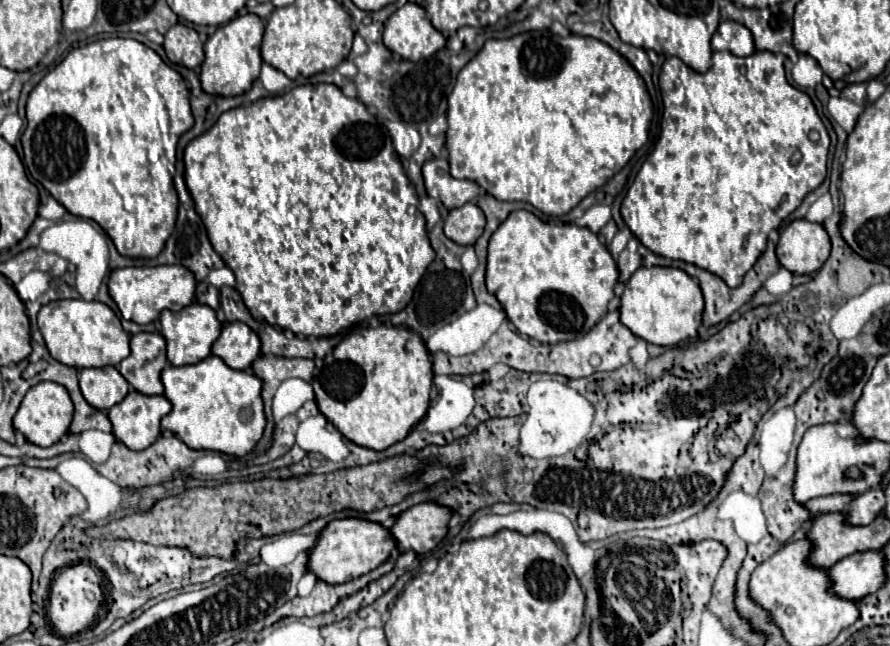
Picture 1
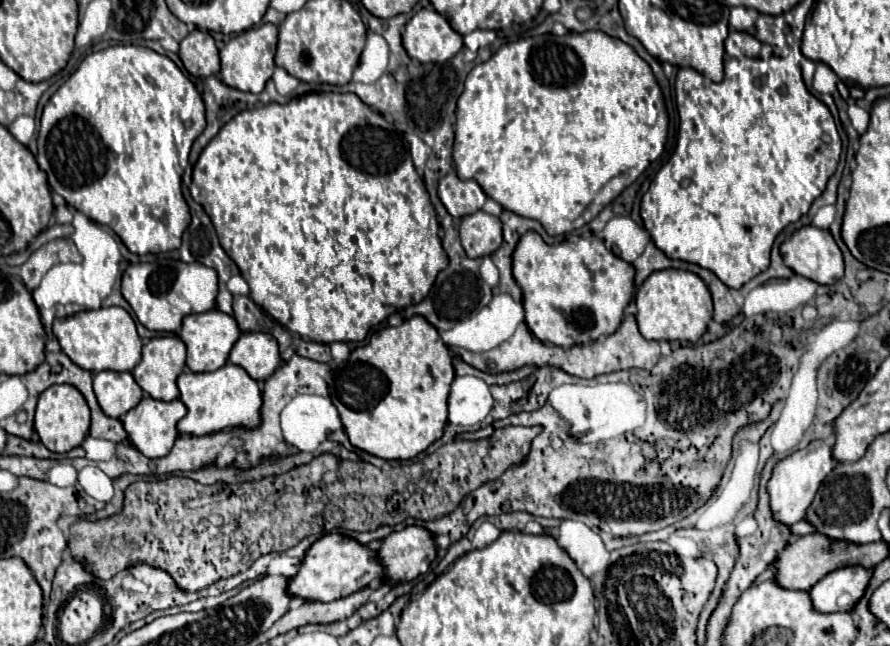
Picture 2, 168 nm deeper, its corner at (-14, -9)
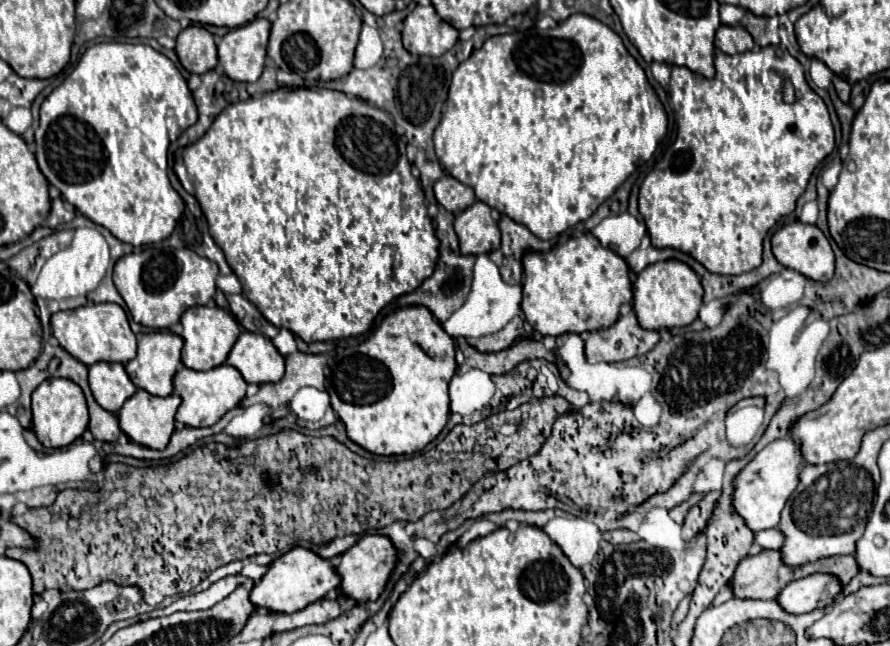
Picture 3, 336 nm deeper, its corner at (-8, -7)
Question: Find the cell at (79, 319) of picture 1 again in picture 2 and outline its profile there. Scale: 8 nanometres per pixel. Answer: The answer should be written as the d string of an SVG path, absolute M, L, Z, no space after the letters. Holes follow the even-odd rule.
M110 306L110 308L98 308L98 310L84 310L66 318L56 318L52 330L60 342L62 352L70 356L74 364L78 364L80 368L92 374L102 370L130 372L140 362L142 340L136 332L136 324L132 316L124 308Z

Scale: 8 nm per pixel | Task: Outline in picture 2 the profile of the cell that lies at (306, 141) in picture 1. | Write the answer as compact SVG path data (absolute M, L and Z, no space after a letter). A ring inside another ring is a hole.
M326 92L326 94L304 94L300 98L292 98L288 104L266 104L262 108L252 108L240 112L226 124L214 140L202 150L198 162L193 166L192 184L189 188L192 198L204 206L210 216L222 248L240 268L240 274L250 286L250 298L264 308L272 318L276 318L282 326L286 326L292 334L300 334L302 338L310 338L314 342L332 344L332 342L358 342L364 340L372 326L384 322L390 314L408 308L410 304L418 304L430 292L438 272L446 268L448 256L442 248L438 236L438 218L430 204L430 196L424 188L424 180L418 176L412 158L410 146L398 128L386 120L382 114L376 114L370 106L366 106L356 94L346 92Z

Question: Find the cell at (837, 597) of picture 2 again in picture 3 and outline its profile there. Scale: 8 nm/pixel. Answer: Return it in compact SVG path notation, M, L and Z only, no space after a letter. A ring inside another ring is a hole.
M812 574L790 582L780 594L778 604L788 614L804 614L816 608L830 606L840 594L840 584L834 576L828 574Z

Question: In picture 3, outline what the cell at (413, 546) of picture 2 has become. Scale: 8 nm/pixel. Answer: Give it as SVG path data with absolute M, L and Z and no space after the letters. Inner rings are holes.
M364 534L354 546L350 546L346 552L340 554L340 562L336 566L336 572L340 574L340 596L346 600L356 600L358 604L376 600L382 594L386 586L386 578L396 566L396 560L398 560L398 552L386 536Z

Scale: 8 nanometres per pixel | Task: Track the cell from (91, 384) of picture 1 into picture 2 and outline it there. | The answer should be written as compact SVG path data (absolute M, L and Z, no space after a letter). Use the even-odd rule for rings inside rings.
M98 372L94 374L94 394L100 408L110 418L122 418L142 400L142 388L130 372Z

